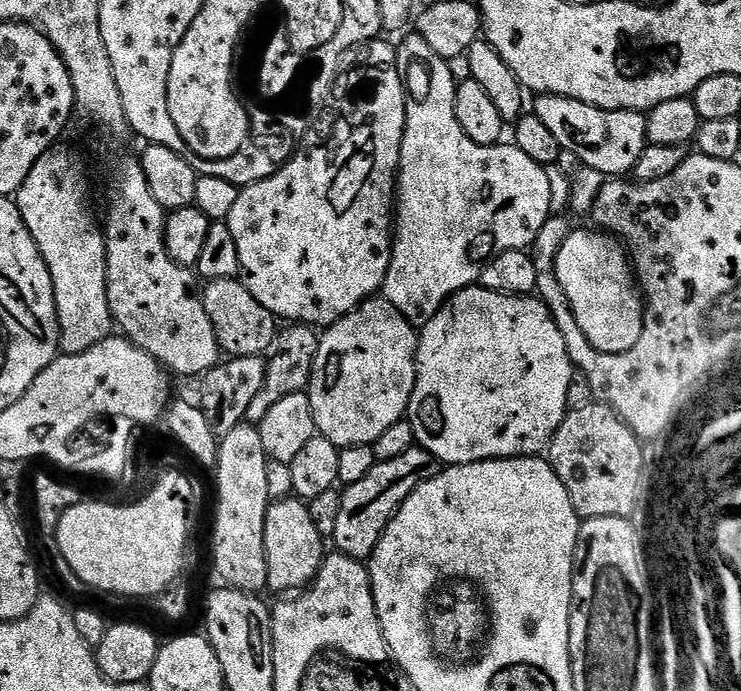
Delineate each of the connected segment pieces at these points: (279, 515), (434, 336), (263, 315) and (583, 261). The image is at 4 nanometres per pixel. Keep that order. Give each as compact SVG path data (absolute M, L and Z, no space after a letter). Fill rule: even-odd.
M299 498L272 500L266 514L264 545L268 567L267 591L276 594L296 594L315 580L326 555L325 537L318 534L310 519L307 503Z
M479 286L463 288L461 292L448 297L447 301L436 309L430 322L419 329L416 345L416 385L408 403L406 419L410 426L414 426L417 445L434 454L434 458L438 458L444 466L477 464L479 460L511 460L517 456L539 457L552 443L558 426L570 410L568 395L572 392L572 376L574 377L572 359L566 350L566 342L562 339L562 330L558 330L552 311L545 306L543 300L532 294L491 292Z
M210 280L203 287L204 310L214 326L221 349L229 357L264 356L277 343L277 317L272 316L250 290L246 290L243 280Z
M603 230L591 231L569 231L566 242L562 242L562 246L558 250L556 277L566 294L574 318L578 322L578 326L582 326L582 334L586 334L588 341L600 352L622 354L626 350L630 350L630 346L636 345L638 338L642 338L646 305L624 245L615 236L609 236Z

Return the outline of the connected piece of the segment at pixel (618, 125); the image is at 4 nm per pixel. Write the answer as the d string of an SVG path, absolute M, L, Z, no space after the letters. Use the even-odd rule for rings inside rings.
M540 94L535 100L534 115L554 133L561 148L578 154L585 169L593 168L594 171L601 172L604 178L627 177L635 169L638 158L642 158L642 150L649 145L646 130L648 118L645 113L602 110L565 96Z

